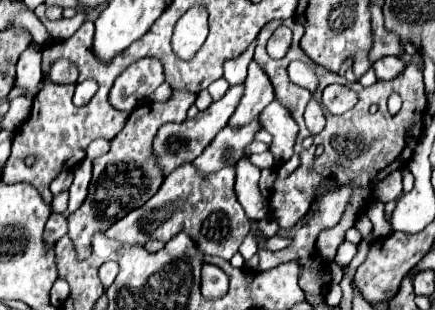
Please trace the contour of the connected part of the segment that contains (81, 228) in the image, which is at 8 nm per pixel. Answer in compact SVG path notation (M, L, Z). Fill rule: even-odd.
M174 90L168 102L148 102L138 106L130 114L130 122L126 122L126 126L110 140L110 152L94 160L94 174L92 174L86 202L66 218L68 236L74 242L74 250L78 258L90 256L90 238L94 234L106 232L112 224L116 224L128 212L142 206L146 200L150 200L156 194L164 176L158 164L154 162L152 138L156 136L156 130L162 124L184 122L186 112L194 104L194 100L196 100L196 94Z

